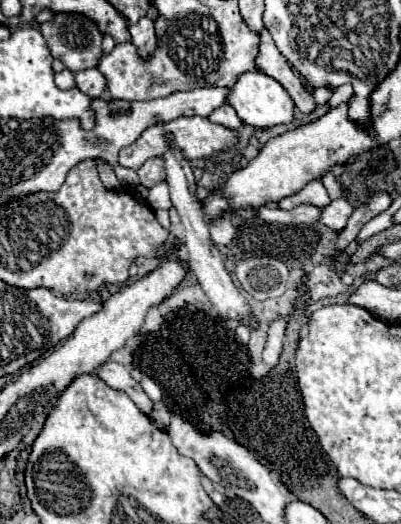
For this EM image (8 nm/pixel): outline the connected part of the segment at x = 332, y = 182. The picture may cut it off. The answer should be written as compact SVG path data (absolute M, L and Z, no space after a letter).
M325 174L325 176L321 178L321 182L323 182L323 186L327 188L331 200L337 200L337 198L341 198L341 196L345 194L345 186L343 186L333 174Z

